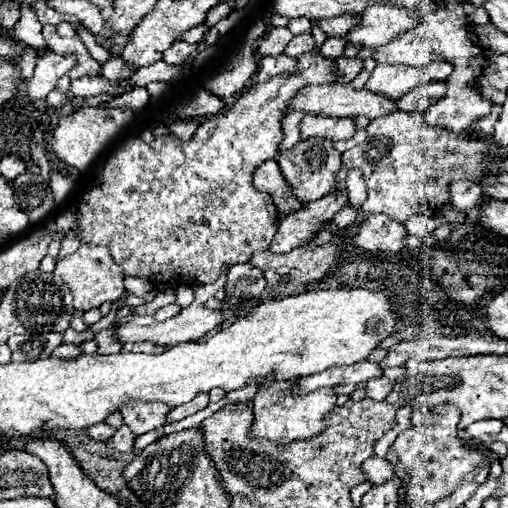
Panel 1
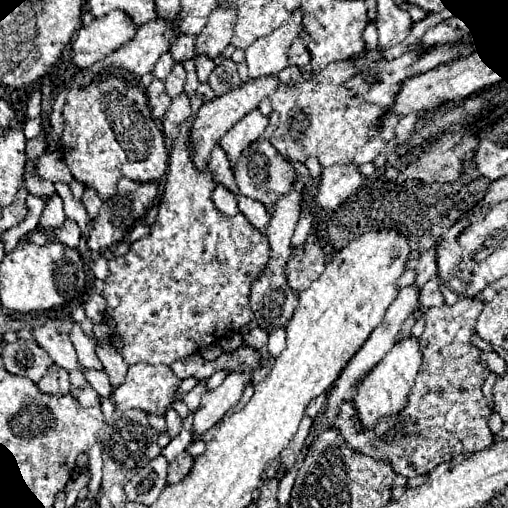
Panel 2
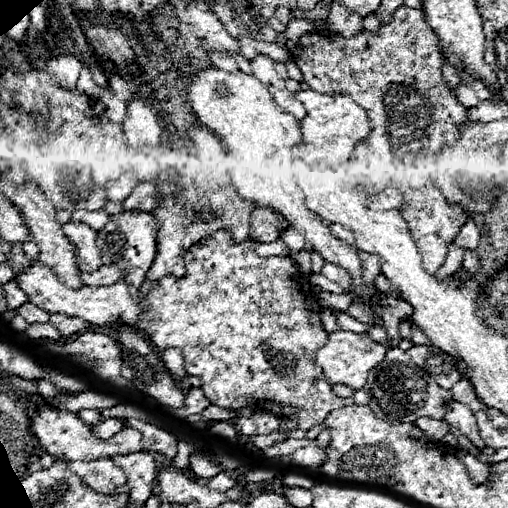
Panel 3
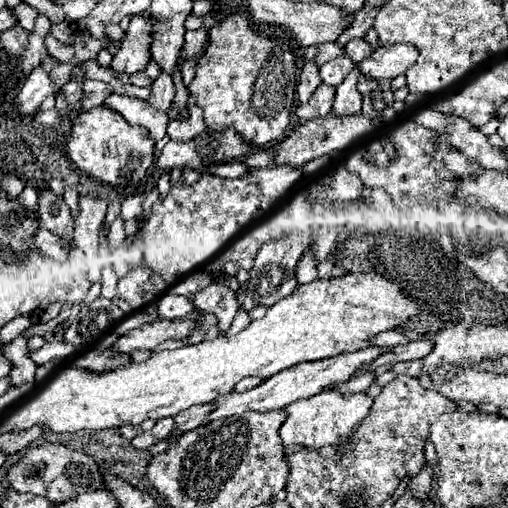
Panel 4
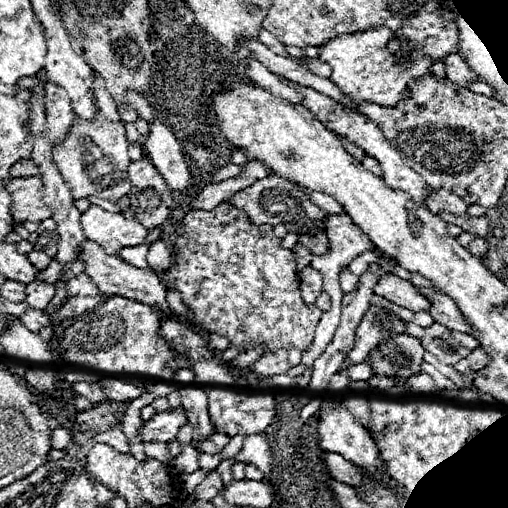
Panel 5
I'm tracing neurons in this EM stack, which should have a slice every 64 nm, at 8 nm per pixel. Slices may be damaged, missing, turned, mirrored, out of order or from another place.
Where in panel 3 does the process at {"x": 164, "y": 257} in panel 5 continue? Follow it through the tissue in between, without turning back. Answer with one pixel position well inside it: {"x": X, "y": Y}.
{"x": 184, "y": 187}

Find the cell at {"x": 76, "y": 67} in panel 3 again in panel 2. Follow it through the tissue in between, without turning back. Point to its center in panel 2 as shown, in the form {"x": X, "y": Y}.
{"x": 379, "y": 94}

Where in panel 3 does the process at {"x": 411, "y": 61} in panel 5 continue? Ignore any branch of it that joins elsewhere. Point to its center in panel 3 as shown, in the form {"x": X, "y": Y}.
{"x": 335, "y": 124}

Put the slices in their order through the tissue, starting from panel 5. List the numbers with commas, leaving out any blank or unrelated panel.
5, 4, 2, 1, 3

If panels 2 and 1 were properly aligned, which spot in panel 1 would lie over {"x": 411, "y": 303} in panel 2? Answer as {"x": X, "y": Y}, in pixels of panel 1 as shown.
{"x": 354, "y": 375}

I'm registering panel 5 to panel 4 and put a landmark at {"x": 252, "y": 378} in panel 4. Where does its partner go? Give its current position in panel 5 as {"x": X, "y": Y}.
{"x": 361, "y": 159}

